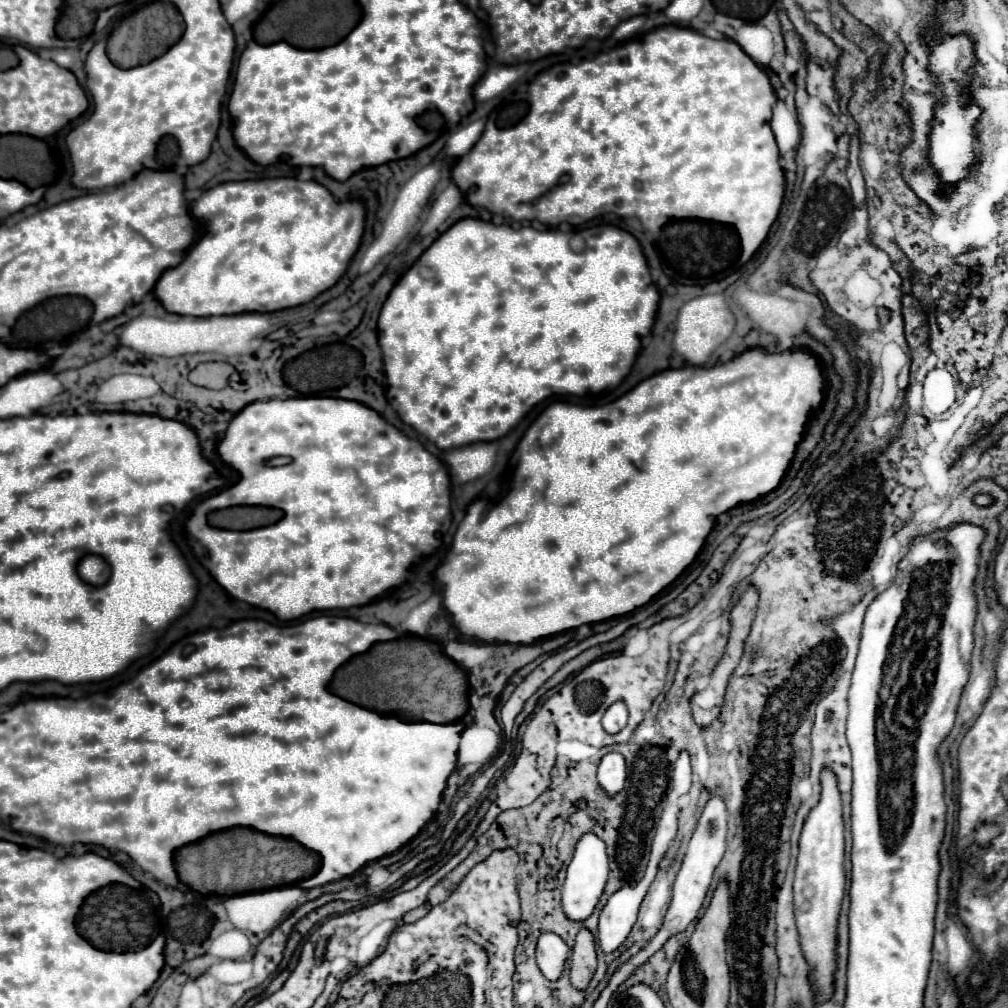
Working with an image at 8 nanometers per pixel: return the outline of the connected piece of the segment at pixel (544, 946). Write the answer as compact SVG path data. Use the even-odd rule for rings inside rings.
M551 932L541 934L537 944L537 964L547 980L555 982L561 978L567 956L569 956L569 946L557 934Z

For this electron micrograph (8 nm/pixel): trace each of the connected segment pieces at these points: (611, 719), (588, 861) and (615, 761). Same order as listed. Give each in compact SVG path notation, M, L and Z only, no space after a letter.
M623 702L611 704L611 708L607 708L601 724L607 734L617 734L619 730L623 730L627 726L627 706Z
M585 834L575 848L575 856L567 868L567 878L563 884L563 912L569 920L587 920L605 888L609 876L609 858L605 852L603 840L599 840L595 834Z
M609 752L601 758L599 770L597 770L597 780L601 790L611 798L617 792L623 790L625 786L625 778L627 778L627 770L625 770L625 760L621 754L617 752Z

